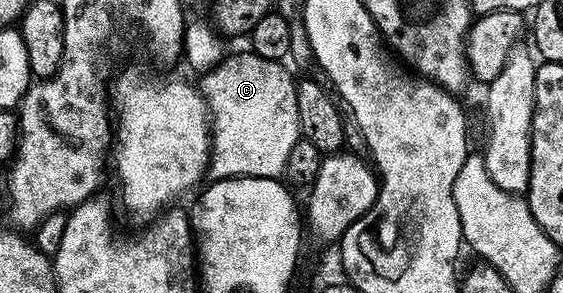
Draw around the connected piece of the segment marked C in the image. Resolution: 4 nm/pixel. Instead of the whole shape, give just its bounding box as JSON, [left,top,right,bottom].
[199,51,300,179]

